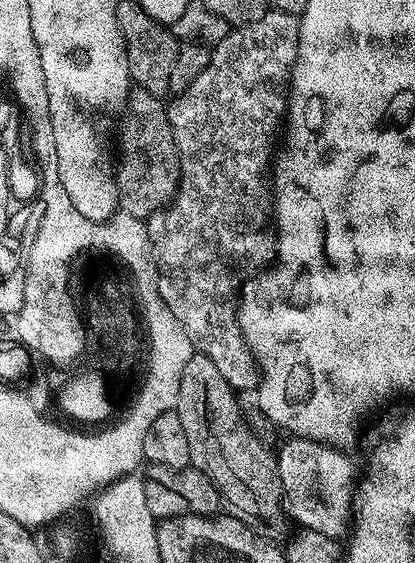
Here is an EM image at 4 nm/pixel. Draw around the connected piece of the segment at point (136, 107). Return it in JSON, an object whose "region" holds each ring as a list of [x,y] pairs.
{"region":[[[133,89],[126,99],[128,115],[120,130],[120,166],[118,162],[114,170],[118,206],[123,213],[141,220],[161,213],[180,187],[180,153],[165,103],[160,101],[149,90]]]}

